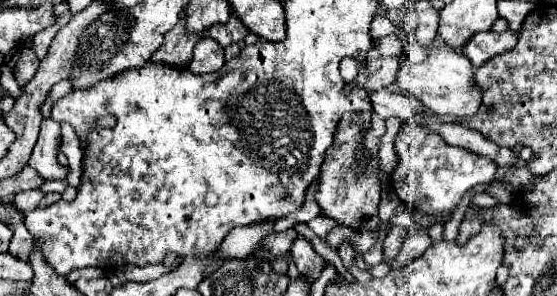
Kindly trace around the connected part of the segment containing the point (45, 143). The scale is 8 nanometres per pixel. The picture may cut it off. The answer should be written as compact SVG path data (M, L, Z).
M42 124L40 136L38 136L38 142L28 160L28 166L38 170L38 174L44 180L64 180L70 172L68 166L60 166L56 160L58 144L60 144L60 132Z

